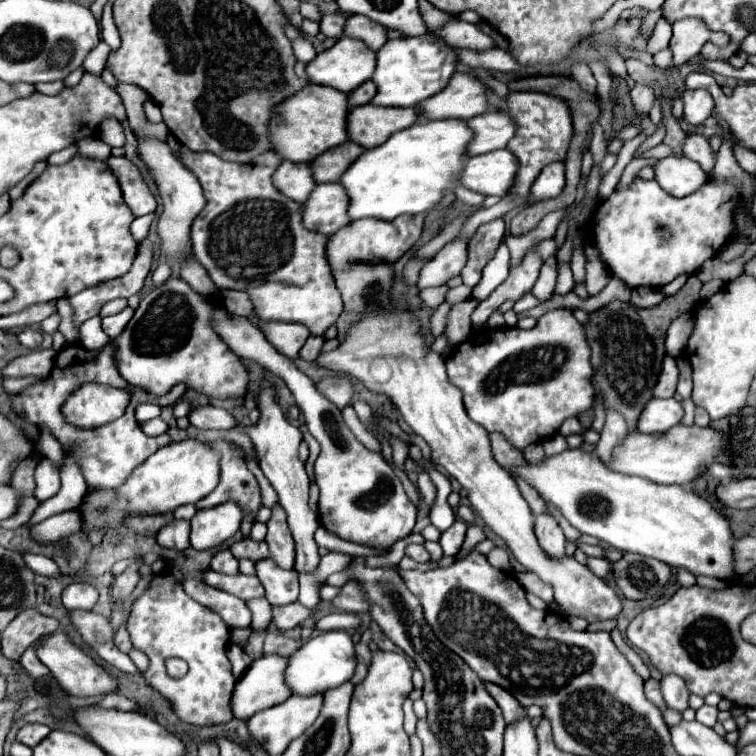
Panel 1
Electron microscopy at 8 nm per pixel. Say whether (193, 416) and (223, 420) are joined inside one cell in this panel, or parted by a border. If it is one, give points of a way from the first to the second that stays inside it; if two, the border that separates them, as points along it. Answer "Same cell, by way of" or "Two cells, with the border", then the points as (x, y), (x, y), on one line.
Same cell, by way of (208, 412)

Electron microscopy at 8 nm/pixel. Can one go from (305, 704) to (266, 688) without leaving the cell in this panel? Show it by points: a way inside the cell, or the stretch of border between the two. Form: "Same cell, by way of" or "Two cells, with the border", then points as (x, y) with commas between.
Two cells, with the border (247, 720), (252, 715), (258, 713), (258, 711), (263, 711), (283, 703), (293, 693)

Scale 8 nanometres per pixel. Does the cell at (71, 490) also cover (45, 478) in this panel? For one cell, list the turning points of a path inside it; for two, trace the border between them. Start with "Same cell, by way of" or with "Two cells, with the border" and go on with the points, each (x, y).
Two cells, with the border (39, 504), (51, 499), (60, 492), (61, 477), (60, 472), (57, 470)

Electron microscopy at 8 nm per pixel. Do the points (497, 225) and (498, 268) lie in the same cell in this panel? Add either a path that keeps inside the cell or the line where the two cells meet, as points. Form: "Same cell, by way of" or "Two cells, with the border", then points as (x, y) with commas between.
Two cells, with the border (473, 288), (478, 285), (482, 278), (483, 270), (494, 258), (500, 245), (503, 243)

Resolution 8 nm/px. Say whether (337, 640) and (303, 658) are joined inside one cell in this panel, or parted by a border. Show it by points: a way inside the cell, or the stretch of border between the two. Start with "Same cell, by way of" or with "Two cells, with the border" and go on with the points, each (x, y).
Same cell, by way of (320, 655)

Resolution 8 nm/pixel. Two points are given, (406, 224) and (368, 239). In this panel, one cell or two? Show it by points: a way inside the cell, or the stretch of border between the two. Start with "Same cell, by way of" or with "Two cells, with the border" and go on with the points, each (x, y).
Same cell, by way of (397, 243)

